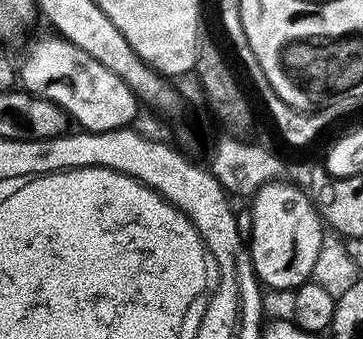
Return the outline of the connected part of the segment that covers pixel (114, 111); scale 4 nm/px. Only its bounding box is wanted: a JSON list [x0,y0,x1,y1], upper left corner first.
[18,34,142,132]

